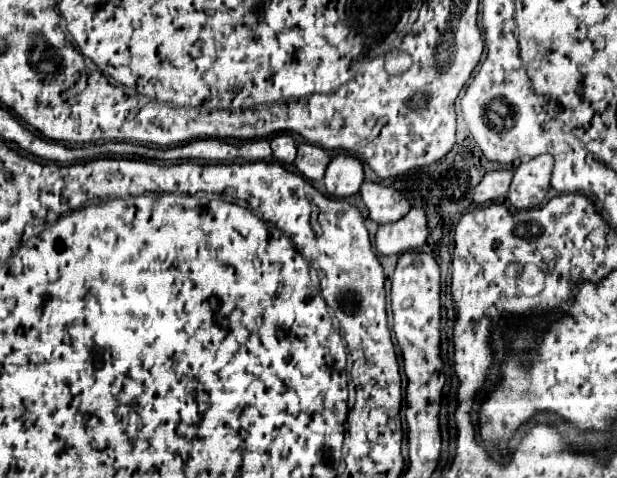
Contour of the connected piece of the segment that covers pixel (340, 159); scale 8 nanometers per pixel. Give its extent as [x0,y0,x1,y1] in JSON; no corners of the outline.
[324,155,364,197]

